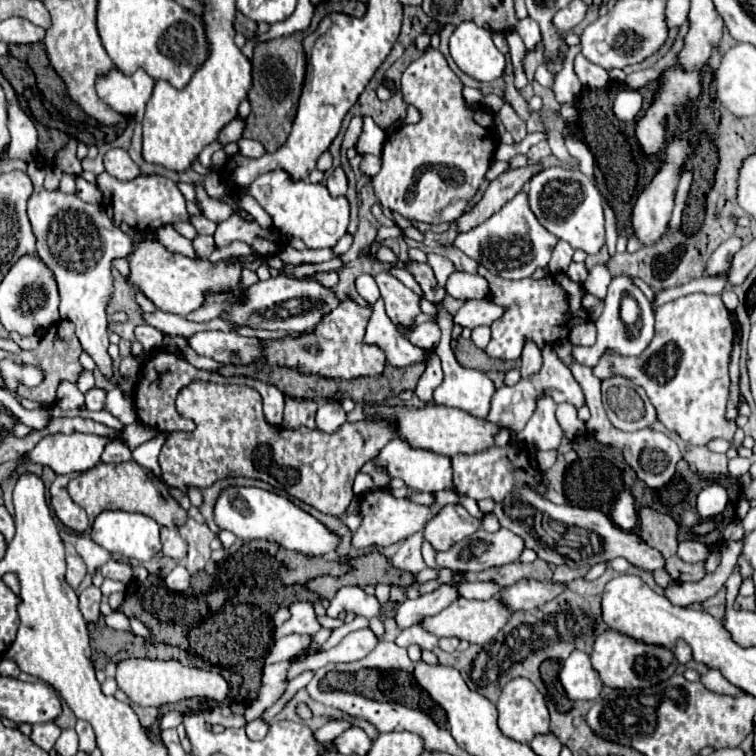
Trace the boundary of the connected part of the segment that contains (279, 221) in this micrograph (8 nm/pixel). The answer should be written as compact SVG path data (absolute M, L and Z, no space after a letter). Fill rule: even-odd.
M270 171L266 175L260 175L250 185L248 195L252 195L266 209L266 213L272 215L274 227L280 233L290 233L294 237L300 237L308 249L334 247L348 229L350 205L346 197L330 197L328 189L320 183L310 183L310 181L294 183L290 181L288 173Z

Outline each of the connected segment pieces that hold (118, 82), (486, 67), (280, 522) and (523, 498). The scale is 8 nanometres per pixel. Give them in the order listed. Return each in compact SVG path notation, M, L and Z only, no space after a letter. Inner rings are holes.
M110 69L106 75L96 79L98 97L108 103L116 113L130 115L136 121L142 121L144 107L152 95L154 79L138 69L132 75L124 75L118 69Z
M460 23L450 37L456 65L478 81L494 81L504 73L506 57L492 43L492 33L474 23Z
M226 487L216 499L214 523L220 529L232 531L242 541L268 539L282 545L284 549L300 551L306 555L332 553L340 543L334 533L330 533L318 519L296 507L290 499L258 487Z
M518 485L512 491L512 495L508 495L508 499L504 499L502 503L496 503L494 515L498 517L504 529L510 529L512 533L520 535L524 539L526 549L536 551L538 559L544 559L546 563L570 565L570 567L584 567L584 565L592 567L600 561L612 561L616 557L624 557L632 565L644 571L654 571L664 567L664 559L656 549L648 547L636 533L630 533L630 531L626 533L614 527L610 517L600 513L598 509L554 505L524 485Z

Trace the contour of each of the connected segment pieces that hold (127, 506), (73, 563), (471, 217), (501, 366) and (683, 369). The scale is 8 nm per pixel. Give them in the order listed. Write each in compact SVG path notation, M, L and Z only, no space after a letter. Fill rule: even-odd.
M136 461L120 463L120 465L106 465L98 463L96 467L88 469L76 479L70 479L68 493L76 505L80 505L90 519L96 519L106 509L120 509L120 511L132 511L152 517L162 527L180 527L186 521L186 509L182 509L172 495L168 493L166 485L158 481L150 471L142 469Z
M70 553L70 555L66 557L66 565L68 565L66 581L70 583L70 587L72 587L72 589L78 589L80 581L82 581L82 579L84 579L84 575L88 573L88 571L86 571L86 563L84 563L84 559L82 559L80 555Z
M534 163L534 165L524 167L524 169L514 169L514 171L502 173L498 179L494 179L488 185L482 201L470 213L464 213L458 219L458 231L468 231L468 229L484 223L506 201L510 201L524 187L524 183L532 179L532 175L536 175L540 171L542 171L542 163Z
M458 337L454 355L458 359L458 363L462 367L474 367L480 371L510 371L510 369L518 369L520 361L498 361L498 359L490 359L482 349L478 349L470 339L464 341L464 337ZM460 349L460 351L458 351Z
M692 293L680 297L676 301L664 303L654 309L656 315L656 333L650 345L638 357L622 357L614 351L600 357L600 363L592 367L592 373L604 381L612 375L622 375L634 381L638 387L644 387L646 395L650 397L652 405L658 411L658 421L668 429L678 433L690 445L706 445L714 437L722 437L732 443L736 423L726 421L726 403L730 393L730 379L728 379L728 363L730 351L734 341L734 325L730 319L728 309L724 307L720 295L706 295L706 293Z

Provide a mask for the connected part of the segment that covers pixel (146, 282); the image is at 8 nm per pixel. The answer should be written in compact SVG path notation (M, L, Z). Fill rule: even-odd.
M140 241L134 253L128 255L130 261L130 283L142 289L142 293L160 309L176 315L188 315L204 305L208 293L232 293L232 301L244 299L244 287L240 285L242 265L238 259L224 259L210 263L208 259L192 259L178 253L170 253L156 241Z

